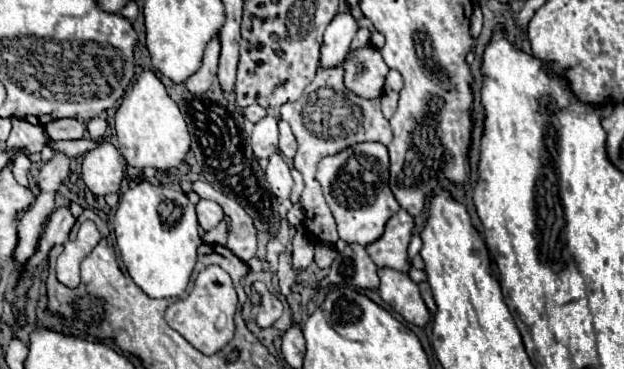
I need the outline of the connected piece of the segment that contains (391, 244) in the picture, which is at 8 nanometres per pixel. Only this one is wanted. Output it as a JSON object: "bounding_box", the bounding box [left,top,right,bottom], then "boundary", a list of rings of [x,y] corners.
{"bounding_box":[366,209,414,273],"boundary":[[[404,209],[392,215],[390,221],[386,223],[384,235],[366,247],[372,261],[378,267],[390,267],[408,273],[410,271],[408,243],[412,237],[412,229],[414,229],[414,219]]]}

